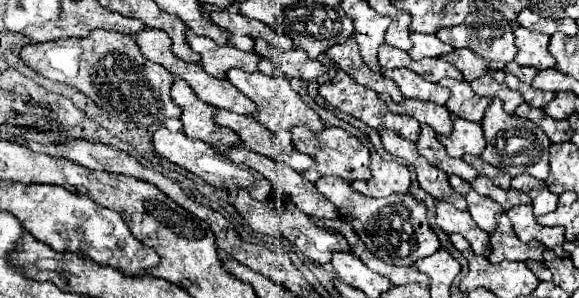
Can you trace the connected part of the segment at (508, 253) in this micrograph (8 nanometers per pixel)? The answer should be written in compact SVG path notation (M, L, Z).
M498 215L498 229L490 235L490 245L492 245L492 255L488 257L490 263L500 263L500 261L542 261L544 245L532 241L532 243L522 243L512 225L506 221L506 215Z

